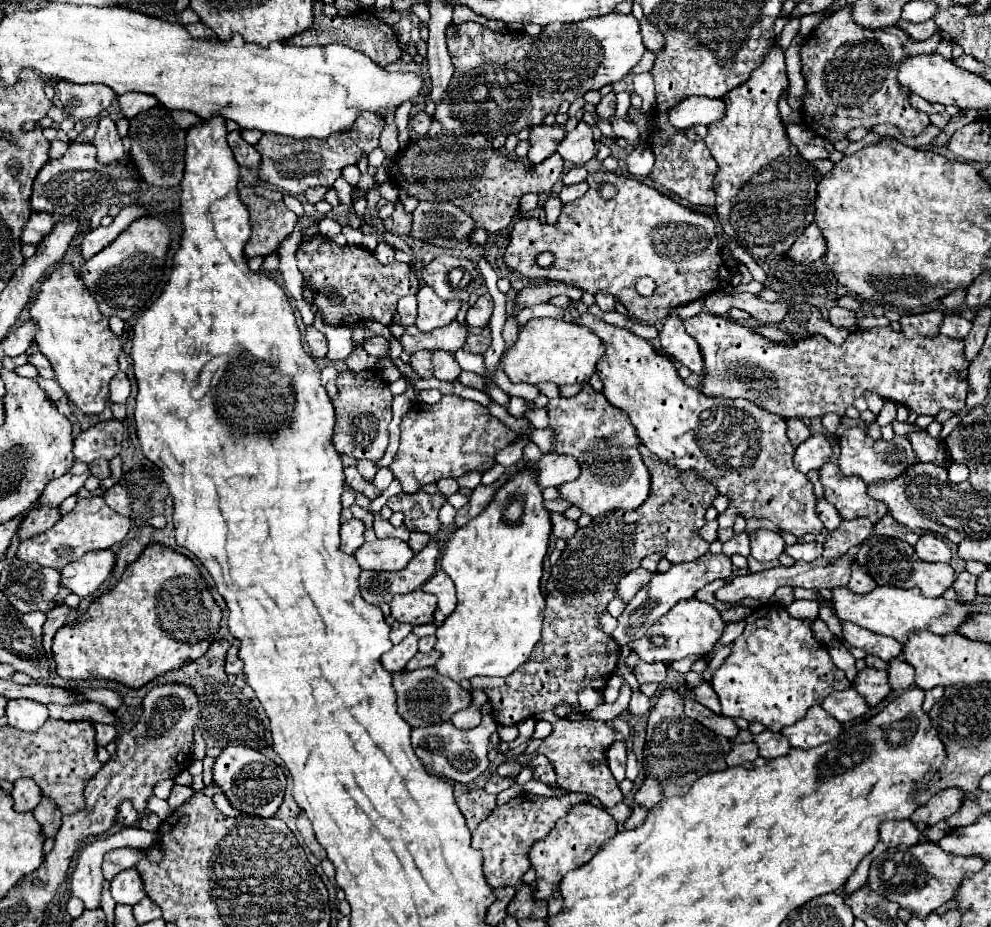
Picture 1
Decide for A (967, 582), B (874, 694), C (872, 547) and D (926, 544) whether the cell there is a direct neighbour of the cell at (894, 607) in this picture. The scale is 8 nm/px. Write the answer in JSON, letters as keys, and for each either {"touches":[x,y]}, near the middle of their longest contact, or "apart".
{"A":{"touches":[962,602]},"B":"apart","C":{"touches":[910,588]},"D":"apart"}

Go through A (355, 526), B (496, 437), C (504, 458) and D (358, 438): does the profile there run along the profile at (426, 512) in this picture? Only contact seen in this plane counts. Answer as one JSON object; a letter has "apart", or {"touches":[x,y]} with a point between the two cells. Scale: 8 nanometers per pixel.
{"A":"apart","B":{"touches":[418,491]},"C":"apart","D":"apart"}

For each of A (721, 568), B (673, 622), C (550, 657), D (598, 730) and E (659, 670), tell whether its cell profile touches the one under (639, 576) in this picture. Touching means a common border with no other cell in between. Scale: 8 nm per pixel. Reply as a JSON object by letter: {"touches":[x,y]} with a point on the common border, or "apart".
{"A":{"touches":[642,587]},"B":"apart","C":{"touches":[622,576]},"D":"apart","E":"apart"}

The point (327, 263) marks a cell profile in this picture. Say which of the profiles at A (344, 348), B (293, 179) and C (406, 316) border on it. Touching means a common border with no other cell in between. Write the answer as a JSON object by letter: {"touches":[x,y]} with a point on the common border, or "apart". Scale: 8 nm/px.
{"A":{"touches":[331,324]},"B":"apart","C":{"touches":[400,298]}}

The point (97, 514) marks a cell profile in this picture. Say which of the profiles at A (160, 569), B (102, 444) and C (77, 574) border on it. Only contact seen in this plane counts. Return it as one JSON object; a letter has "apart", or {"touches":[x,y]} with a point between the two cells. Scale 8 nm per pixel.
{"A":"apart","B":"apart","C":{"touches":[86,553]}}

